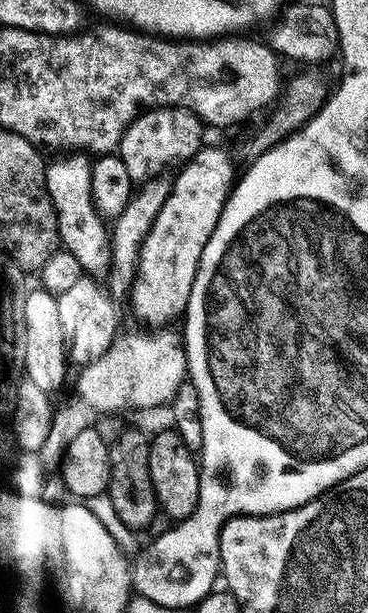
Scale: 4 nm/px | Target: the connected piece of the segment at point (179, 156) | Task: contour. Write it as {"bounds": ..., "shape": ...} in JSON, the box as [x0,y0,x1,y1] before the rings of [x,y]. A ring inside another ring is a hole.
{"bounds":[119,106,203,181],"shape":[[[154,106],[145,109],[131,121],[123,133],[119,154],[127,165],[127,173],[135,181],[144,181],[162,174],[164,167],[172,163],[184,164],[193,158],[203,146],[201,140],[203,124],[198,115],[183,106]]]}

